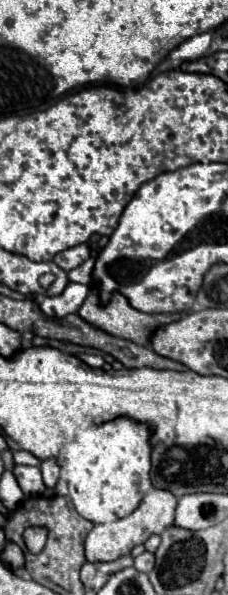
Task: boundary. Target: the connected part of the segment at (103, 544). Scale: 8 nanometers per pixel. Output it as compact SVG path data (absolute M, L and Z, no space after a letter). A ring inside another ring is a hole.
M151 489L143 497L139 507L131 515L127 515L125 519L119 519L115 523L101 523L101 525L95 525L91 529L91 533L85 539L85 557L87 557L87 561L91 561L91 563L95 563L95 561L101 561L101 563L115 561L121 555L131 553L131 549L135 545L143 545L151 535L161 535L163 529L173 525L175 505L177 505L177 499L169 491Z

